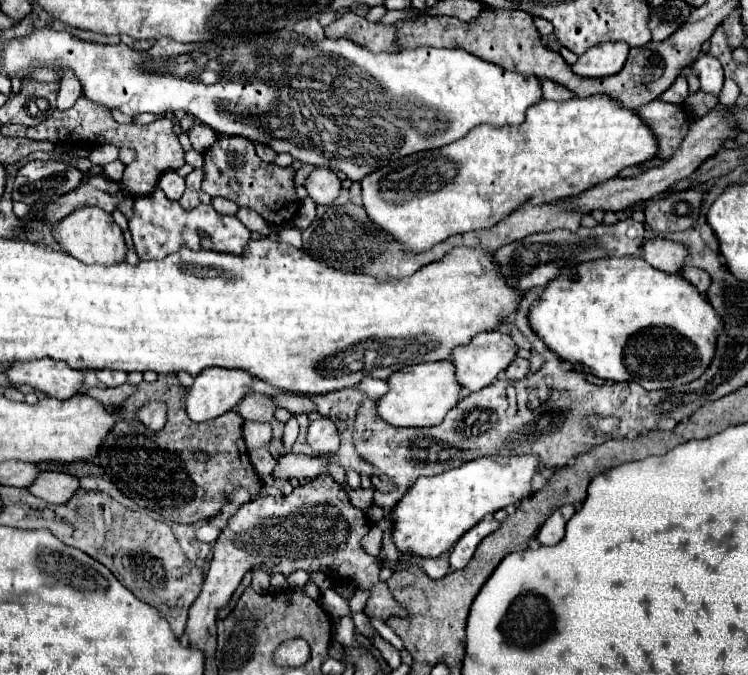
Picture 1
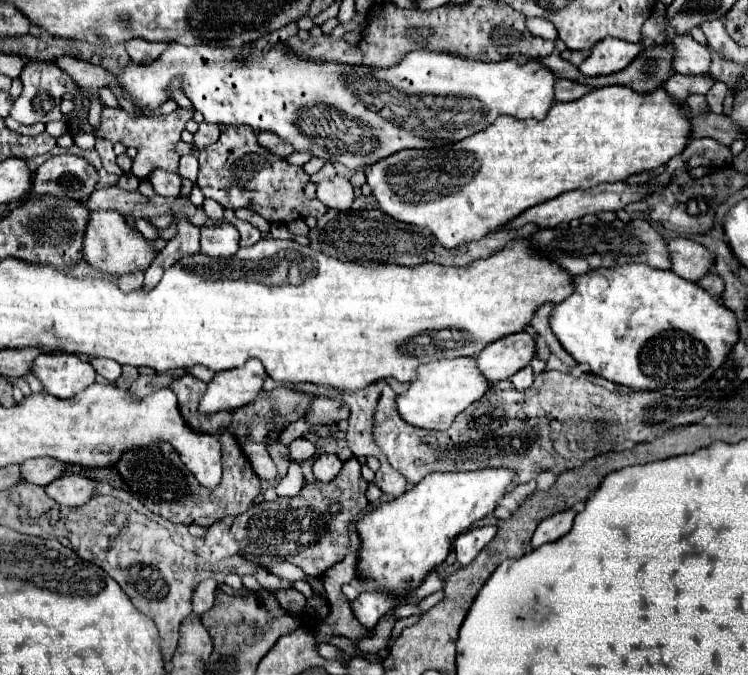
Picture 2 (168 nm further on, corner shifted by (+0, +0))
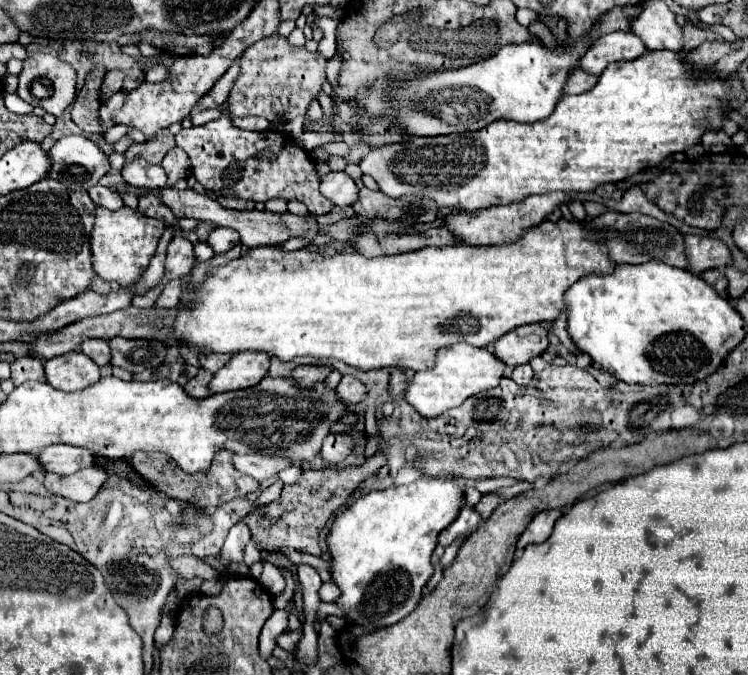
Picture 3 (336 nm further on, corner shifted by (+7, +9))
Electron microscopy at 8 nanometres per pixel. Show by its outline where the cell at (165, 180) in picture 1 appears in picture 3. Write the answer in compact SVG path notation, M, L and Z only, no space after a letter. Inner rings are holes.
M133 159L131 163L125 163L121 169L121 175L125 183L137 185L137 187L165 187L167 185L167 173L161 165L147 163L145 159Z

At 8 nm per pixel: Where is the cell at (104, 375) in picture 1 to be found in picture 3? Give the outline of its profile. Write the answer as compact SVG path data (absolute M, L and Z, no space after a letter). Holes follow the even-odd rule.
M85 341L85 343L81 343L81 351L87 357L91 357L99 367L109 365L109 361L111 361L111 351L109 351L107 341Z

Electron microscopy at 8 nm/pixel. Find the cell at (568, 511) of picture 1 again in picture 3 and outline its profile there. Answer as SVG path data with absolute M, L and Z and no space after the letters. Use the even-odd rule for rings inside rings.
M553 509L553 511L543 511L539 513L537 517L533 517L533 521L527 525L527 529L523 531L523 535L519 537L517 541L517 547L525 547L529 543L543 543L551 531L553 531L553 525L555 521L561 517L561 511L559 509Z

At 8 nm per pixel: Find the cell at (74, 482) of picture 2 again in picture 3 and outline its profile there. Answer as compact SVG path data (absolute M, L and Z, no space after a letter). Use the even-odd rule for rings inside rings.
M87 467L73 475L59 477L55 473L47 473L45 487L59 497L67 497L71 501L89 501L101 489L107 473L101 467Z

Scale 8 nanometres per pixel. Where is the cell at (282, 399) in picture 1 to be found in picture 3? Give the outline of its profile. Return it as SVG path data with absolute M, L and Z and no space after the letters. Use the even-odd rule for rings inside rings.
M343 377L335 391L337 391L337 399L343 405L347 405L347 407L359 403L365 397L365 393L367 393L365 385L359 379L355 379L355 377Z

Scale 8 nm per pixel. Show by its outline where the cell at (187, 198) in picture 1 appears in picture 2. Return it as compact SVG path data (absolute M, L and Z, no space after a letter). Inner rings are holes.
M186 218L178 220L178 234L166 244L162 252L158 252L152 266L144 272L144 286L156 286L160 282L164 270L178 262L184 256L192 256L200 252L200 228L192 226Z

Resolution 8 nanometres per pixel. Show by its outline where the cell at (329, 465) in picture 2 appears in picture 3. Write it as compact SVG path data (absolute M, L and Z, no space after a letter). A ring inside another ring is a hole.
M335 433L335 435L327 435L319 455L321 455L321 459L325 463L339 463L351 453L353 447L355 447L355 443L353 443L353 439L349 435Z

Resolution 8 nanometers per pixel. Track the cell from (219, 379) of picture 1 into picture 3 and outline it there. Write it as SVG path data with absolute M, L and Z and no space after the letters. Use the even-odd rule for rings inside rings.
M243 351L231 355L231 359L213 375L211 393L237 391L257 385L269 369L269 355L257 351Z

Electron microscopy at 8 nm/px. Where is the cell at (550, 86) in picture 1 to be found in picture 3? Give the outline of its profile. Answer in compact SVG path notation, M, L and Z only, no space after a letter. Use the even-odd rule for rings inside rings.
M575 67L571 69L569 77L567 77L567 83L563 87L563 93L585 93L589 91L589 87L593 87L597 83L597 77L591 75L591 73L585 73L583 69Z

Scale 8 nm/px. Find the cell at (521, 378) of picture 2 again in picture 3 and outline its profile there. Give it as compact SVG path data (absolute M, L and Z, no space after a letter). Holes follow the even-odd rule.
M519 365L519 367L513 369L513 375L511 377L513 377L513 381L517 385L529 385L529 381L533 377L533 371L531 371L529 365Z

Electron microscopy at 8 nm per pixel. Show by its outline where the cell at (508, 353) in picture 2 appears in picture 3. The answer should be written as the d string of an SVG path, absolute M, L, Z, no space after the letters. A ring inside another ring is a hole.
M541 323L521 325L505 333L503 337L499 337L489 349L505 365L517 367L517 365L529 363L535 355L541 355L547 349L549 345L547 331L549 331L549 325L543 327Z

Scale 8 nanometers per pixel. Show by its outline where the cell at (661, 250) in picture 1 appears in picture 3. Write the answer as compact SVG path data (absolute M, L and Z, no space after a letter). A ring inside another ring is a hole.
M685 235L685 257L689 261L689 271L695 275L731 263L731 253L727 245L723 259L723 241L707 235Z

